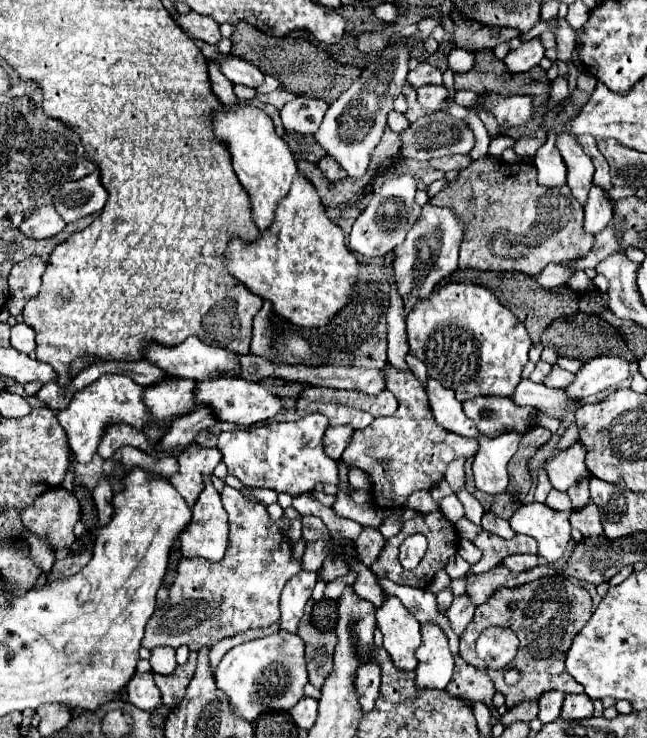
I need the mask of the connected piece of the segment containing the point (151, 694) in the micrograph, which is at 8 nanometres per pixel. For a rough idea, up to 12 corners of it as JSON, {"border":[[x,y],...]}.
{"border":[[153,672],[135,674],[127,700],[141,710],[155,710],[161,692]]}

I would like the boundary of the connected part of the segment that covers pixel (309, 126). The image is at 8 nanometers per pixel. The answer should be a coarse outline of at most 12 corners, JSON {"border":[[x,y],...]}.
{"border":[[299,94],[281,108],[285,130],[315,134],[329,104]]}

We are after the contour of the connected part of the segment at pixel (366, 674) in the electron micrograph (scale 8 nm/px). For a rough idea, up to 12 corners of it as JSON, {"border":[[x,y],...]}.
{"border":[[365,662],[357,670],[355,689],[363,712],[379,696],[381,666]]}

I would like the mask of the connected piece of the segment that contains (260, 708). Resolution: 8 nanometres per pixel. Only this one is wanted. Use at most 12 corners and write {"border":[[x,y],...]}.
{"border":[[277,634],[231,648],[215,682],[255,722],[291,710],[309,682],[305,642]]}

